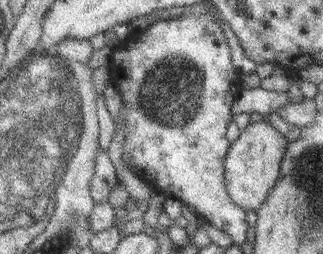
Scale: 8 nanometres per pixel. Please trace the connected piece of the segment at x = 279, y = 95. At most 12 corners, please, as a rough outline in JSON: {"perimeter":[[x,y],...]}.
{"perimeter":[[243,89],[231,105],[233,117],[258,112],[264,117],[292,103],[292,92]]}

